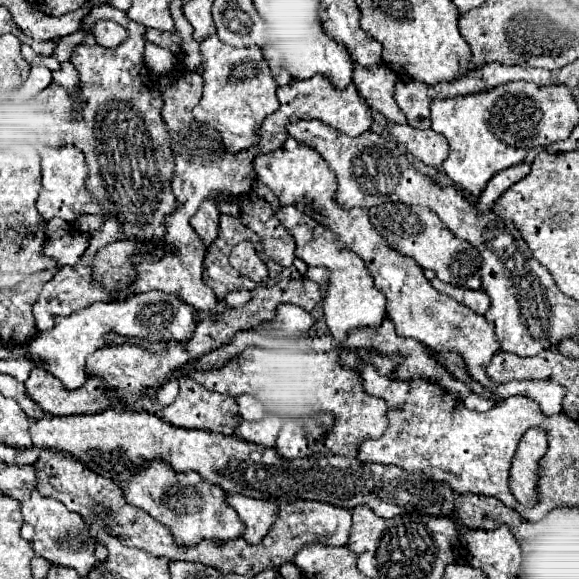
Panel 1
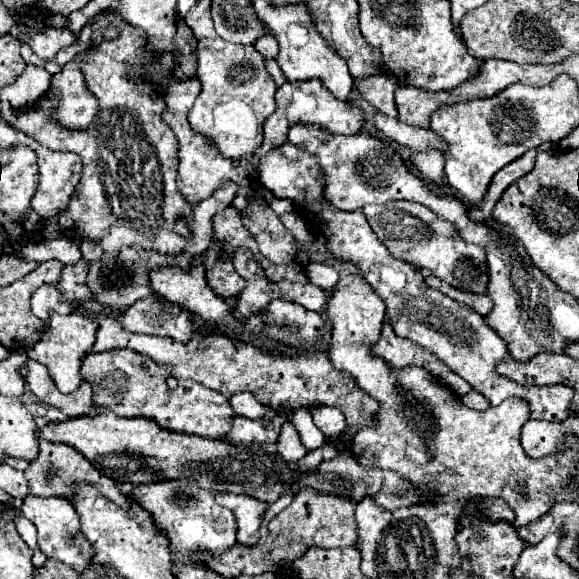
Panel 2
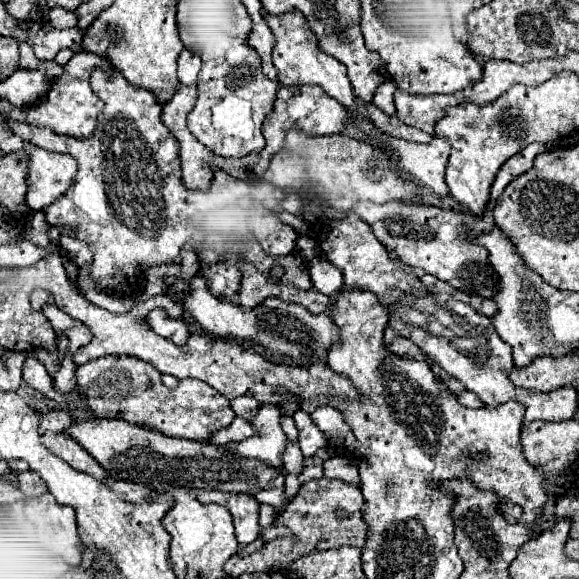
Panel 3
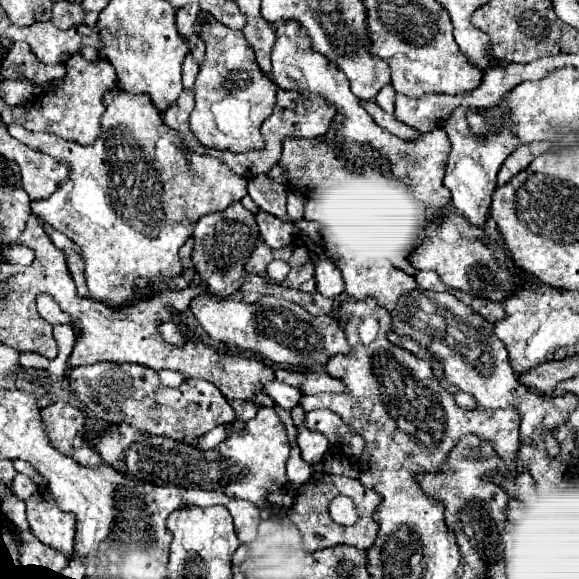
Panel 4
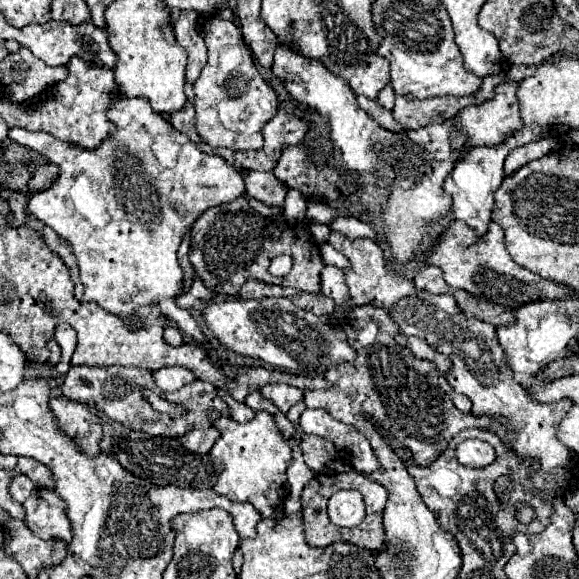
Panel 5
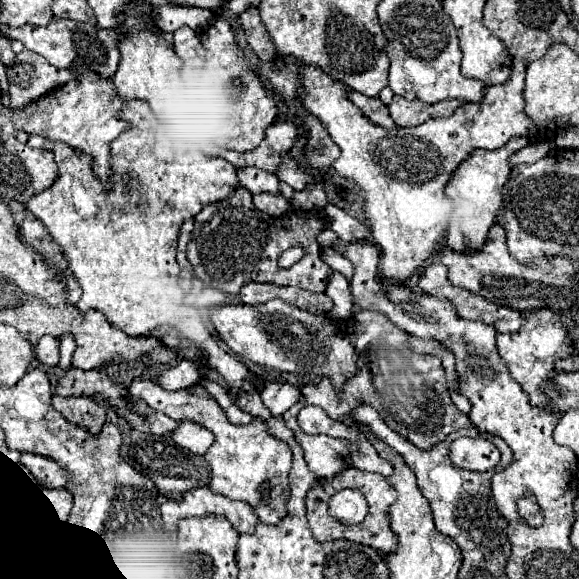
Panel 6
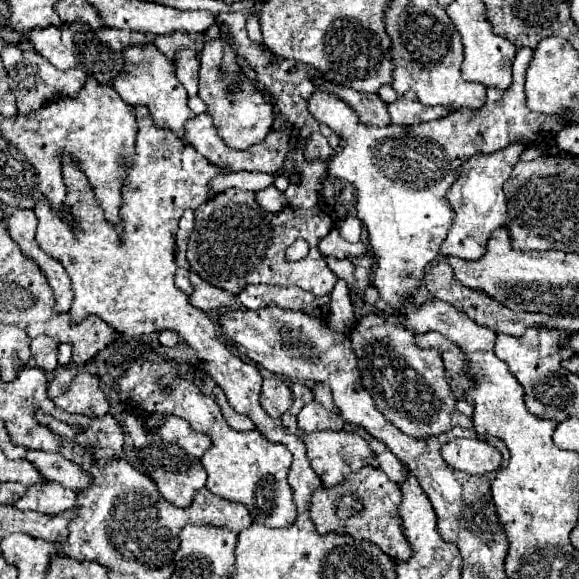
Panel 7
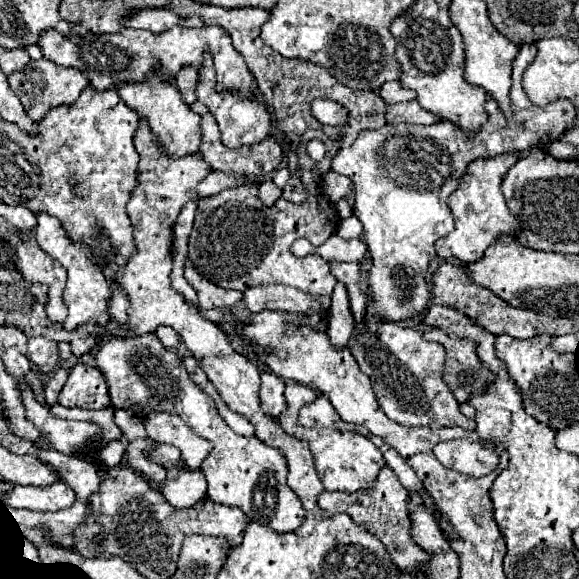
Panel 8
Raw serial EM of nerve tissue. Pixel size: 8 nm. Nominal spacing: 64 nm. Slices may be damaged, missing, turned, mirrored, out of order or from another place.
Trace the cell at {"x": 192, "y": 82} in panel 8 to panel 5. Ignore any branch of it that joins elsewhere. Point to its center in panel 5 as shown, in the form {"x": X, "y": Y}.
{"x": 186, "y": 34}

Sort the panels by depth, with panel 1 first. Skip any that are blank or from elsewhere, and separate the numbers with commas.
1, 2, 3, 4, 5, 6, 7, 8

